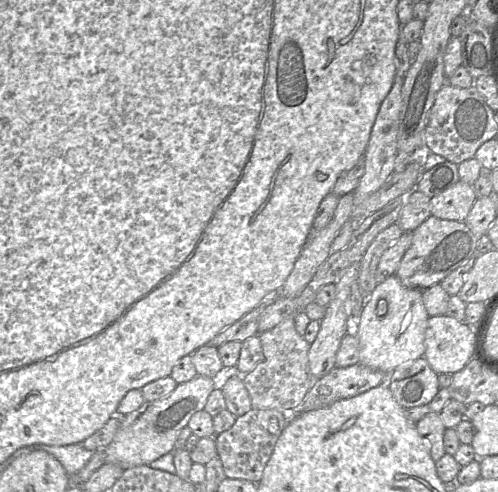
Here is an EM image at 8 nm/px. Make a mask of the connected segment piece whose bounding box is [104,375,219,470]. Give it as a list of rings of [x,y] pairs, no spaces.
[[[196,376],[179,384],[174,391],[157,401],[144,402],[136,411],[120,418],[120,426],[112,442],[104,449],[105,463],[115,463],[124,470],[149,465],[167,453],[173,453],[175,442],[191,417],[204,409],[209,394],[218,386],[219,380]]]

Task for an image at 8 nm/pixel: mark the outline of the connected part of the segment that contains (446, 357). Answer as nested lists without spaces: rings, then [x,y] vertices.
[[[447,315],[429,316],[424,346],[431,368],[452,375],[472,359],[472,328]]]

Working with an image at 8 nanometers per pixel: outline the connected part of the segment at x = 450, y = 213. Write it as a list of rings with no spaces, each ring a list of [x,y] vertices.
[[[460,180],[431,198],[431,215],[444,220],[465,221],[476,199],[473,185]]]

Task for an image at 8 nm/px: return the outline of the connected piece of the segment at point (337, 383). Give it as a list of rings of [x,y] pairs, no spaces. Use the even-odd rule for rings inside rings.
[[[361,365],[334,367],[328,374],[312,382],[312,386],[294,411],[297,414],[321,409],[332,403],[359,395],[387,380],[387,374]]]

